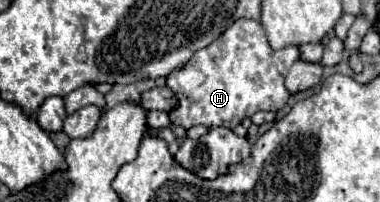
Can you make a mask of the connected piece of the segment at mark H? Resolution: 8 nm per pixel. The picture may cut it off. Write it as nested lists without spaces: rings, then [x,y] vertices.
[[[237,19],[217,41],[199,49],[181,71],[167,77],[167,87],[173,89],[177,99],[179,99],[177,109],[169,111],[173,127],[183,125],[185,129],[189,129],[193,125],[207,125],[209,129],[213,129],[213,127],[235,129],[245,117],[251,117],[257,111],[283,109],[289,101],[289,91],[285,89],[283,81],[285,81],[293,61],[297,61],[297,59],[299,59],[299,49],[293,45],[279,49],[279,51],[273,51],[267,37],[265,37],[265,29],[259,21]]]

